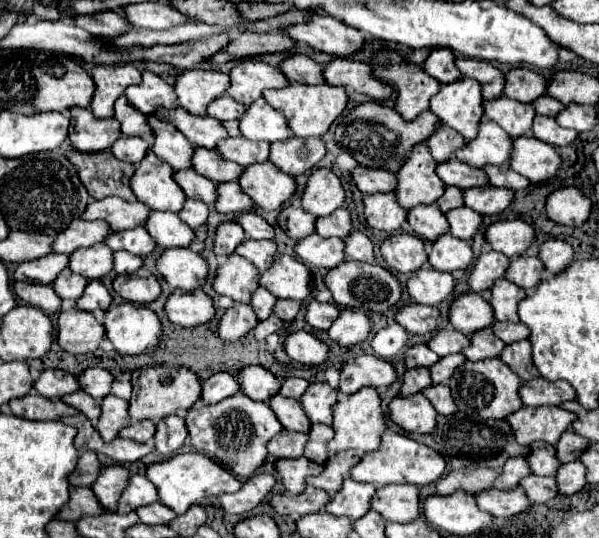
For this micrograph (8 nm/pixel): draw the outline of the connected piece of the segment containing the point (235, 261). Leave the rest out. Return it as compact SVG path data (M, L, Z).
M229 254L223 264L219 264L217 274L213 278L213 290L217 294L229 296L231 300L237 302L249 302L253 290L259 286L259 270L255 266L239 256L239 254Z

